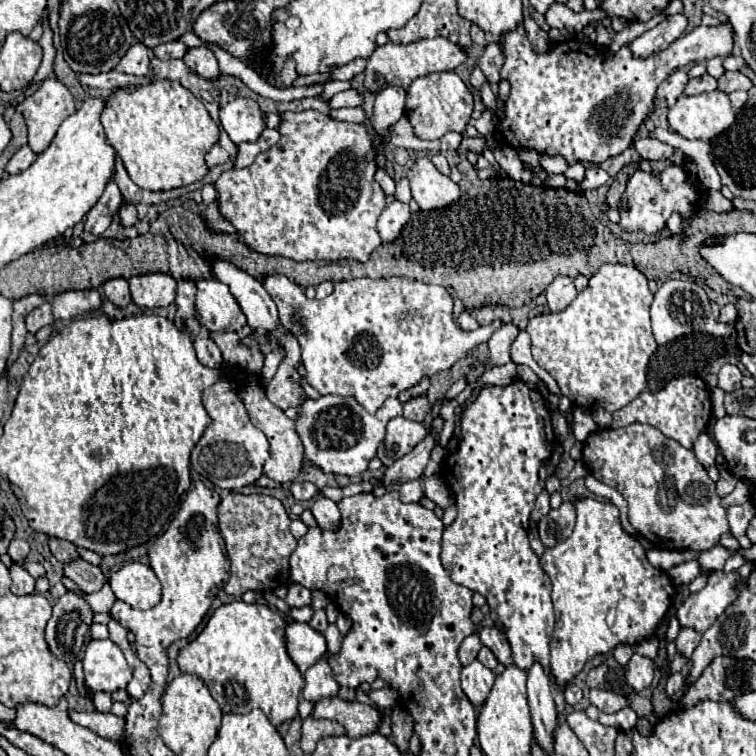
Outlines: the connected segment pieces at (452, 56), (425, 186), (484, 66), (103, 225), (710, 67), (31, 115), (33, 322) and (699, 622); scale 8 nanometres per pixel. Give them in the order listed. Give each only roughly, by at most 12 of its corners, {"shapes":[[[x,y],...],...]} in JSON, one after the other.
{"shapes":[[[441,36],[387,42],[367,58],[363,86],[407,90],[467,60]],[[429,158],[407,174],[421,210],[445,208],[461,188]],[[499,42],[485,48],[477,66],[489,82],[499,82],[503,48]],[[115,182],[87,212],[85,232],[103,234],[123,204]],[[715,57],[706,63],[707,73],[719,79],[725,72],[723,59]],[[47,78],[17,106],[25,116],[31,150],[41,154],[75,100]],[[43,302],[27,316],[27,330],[53,324],[51,302]],[[755,566],[709,576],[677,610],[681,628],[703,634],[737,598],[733,586]]]}

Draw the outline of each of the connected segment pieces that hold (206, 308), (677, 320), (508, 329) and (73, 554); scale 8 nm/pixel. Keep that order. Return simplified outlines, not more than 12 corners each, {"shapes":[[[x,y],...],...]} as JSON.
{"shapes":[[[197,282],[197,312],[211,332],[239,332],[247,318],[227,286]],[[665,280],[651,304],[659,346],[691,332],[727,338],[695,280]],[[511,322],[489,338],[493,364],[511,362],[509,348],[519,334]],[[51,538],[49,548],[63,564],[79,558],[77,546]]]}

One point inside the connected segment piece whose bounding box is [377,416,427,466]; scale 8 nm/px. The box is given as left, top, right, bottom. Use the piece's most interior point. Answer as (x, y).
(402, 434)

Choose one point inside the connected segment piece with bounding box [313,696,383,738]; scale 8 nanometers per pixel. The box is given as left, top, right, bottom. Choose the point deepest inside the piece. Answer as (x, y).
(358, 719)

